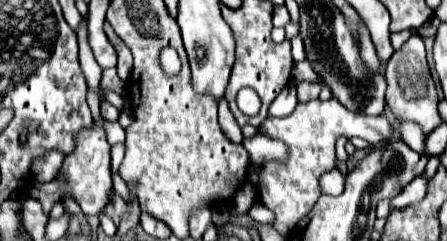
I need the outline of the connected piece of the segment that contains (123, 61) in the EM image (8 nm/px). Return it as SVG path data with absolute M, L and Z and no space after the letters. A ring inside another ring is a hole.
M105 24L105 34L109 38L109 42L113 44L115 52L117 52L117 72L119 72L119 78L121 80L127 80L131 68L133 68L133 56L131 56L131 50L125 46L125 42L113 32L111 24Z

